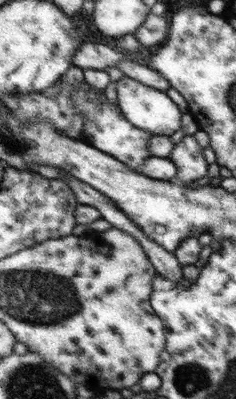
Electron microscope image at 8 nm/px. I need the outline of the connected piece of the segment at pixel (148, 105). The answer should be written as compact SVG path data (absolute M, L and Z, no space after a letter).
M124 76L117 89L121 110L140 129L169 136L182 129L184 113L165 88L150 87L138 79Z

